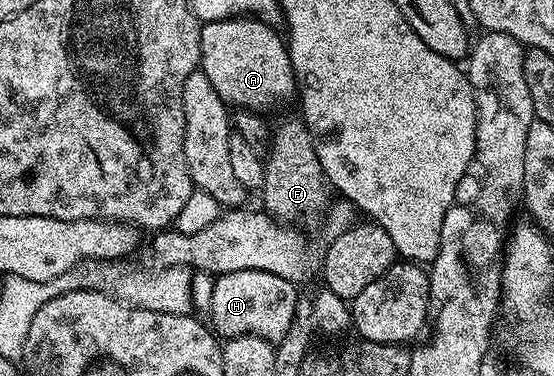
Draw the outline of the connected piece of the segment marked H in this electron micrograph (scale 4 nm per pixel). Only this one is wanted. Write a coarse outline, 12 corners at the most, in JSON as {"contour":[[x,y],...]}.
{"contour":[[245,269],[213,282],[210,326],[224,340],[279,343],[296,284]]}

